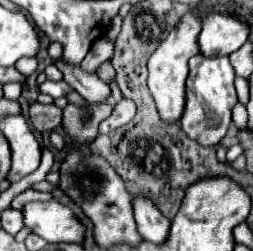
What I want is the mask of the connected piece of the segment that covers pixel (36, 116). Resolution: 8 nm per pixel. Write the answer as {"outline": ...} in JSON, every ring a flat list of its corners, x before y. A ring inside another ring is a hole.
{"outline":[[31,103,29,105,29,119,31,119,31,125,37,133,41,133,41,123,49,123,47,131,55,131,63,123,63,115,61,115,59,107,41,105,41,103]]}

